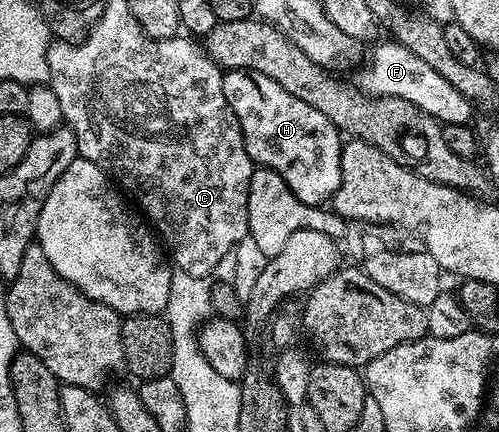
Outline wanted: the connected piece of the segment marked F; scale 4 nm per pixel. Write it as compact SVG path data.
M387 41L376 46L368 61L368 67L362 70L356 80L359 88L367 96L398 97L420 107L426 114L432 115L441 124L465 125L471 122L474 106L453 87L444 75L439 75L424 59L419 59L402 44Z

